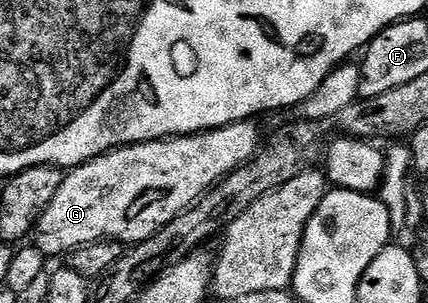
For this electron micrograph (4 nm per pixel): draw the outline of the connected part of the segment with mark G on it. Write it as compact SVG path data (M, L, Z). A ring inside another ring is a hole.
M255 121L231 123L227 127L218 127L212 131L201 131L198 135L176 135L170 139L154 139L148 143L130 143L128 147L117 147L113 151L104 151L96 159L90 159L88 163L82 163L80 167L70 168L63 176L61 189L57 189L53 201L49 201L49 209L45 209L45 213L40 217L38 223L35 224L33 232L34 246L39 248L39 252L44 257L51 257L51 255L63 257L66 256L67 252L76 251L77 248L83 247L86 243L98 243L107 240L124 245L134 245L145 241L149 237L153 237L153 233L157 233L165 225L169 225L169 221L173 221L173 217L177 217L182 211L189 210L191 204L199 200L206 191L211 190L216 183L219 183L229 173L236 171L238 167L244 167L255 156L261 147L257 124L258 122Z

